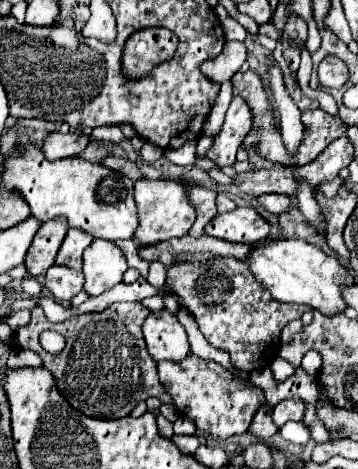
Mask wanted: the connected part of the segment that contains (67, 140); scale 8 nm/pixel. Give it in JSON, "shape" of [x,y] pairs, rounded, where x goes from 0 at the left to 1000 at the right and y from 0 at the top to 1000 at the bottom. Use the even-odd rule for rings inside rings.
{"shape":[[[148,281],[126,294],[120,303],[120,324],[137,341],[170,341],[170,337],[204,337],[221,333],[237,311],[249,307],[249,290],[221,290],[221,286],[165,286]]]}

